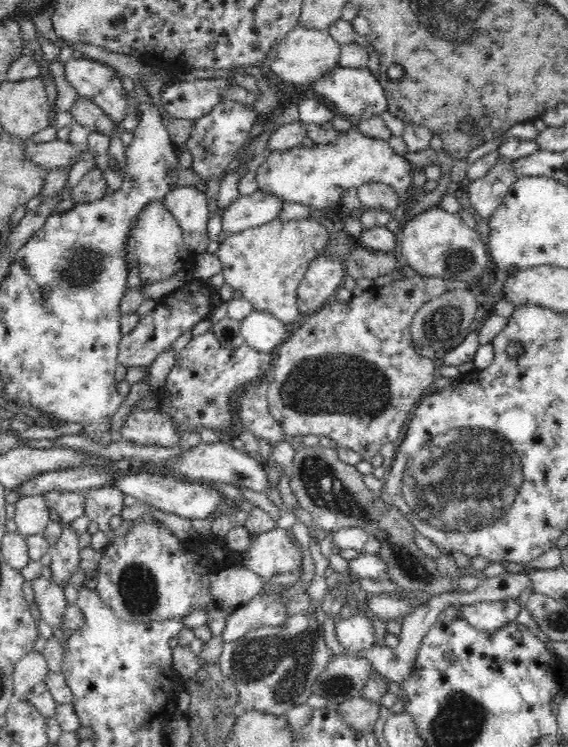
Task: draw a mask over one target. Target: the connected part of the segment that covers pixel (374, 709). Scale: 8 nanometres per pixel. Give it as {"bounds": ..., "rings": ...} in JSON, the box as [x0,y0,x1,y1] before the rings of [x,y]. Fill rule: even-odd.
{"bounds":[337,695,380,731],"rings":[[[362,695],[337,706],[339,715],[356,730],[372,731],[380,716],[380,703]]]}

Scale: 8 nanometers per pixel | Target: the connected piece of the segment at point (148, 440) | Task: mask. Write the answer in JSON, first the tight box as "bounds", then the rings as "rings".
{"bounds":[121,409,184,446],"rings":[[[155,409],[137,410],[127,416],[121,429],[122,438],[145,445],[172,446],[184,443],[183,432],[175,432],[168,415]]]}

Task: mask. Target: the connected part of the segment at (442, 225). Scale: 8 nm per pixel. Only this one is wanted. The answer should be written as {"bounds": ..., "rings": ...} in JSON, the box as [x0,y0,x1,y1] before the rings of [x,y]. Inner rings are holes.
{"bounds":[399,206,491,284],"rings":[[[438,206],[425,210],[407,221],[402,228],[399,243],[402,262],[423,276],[442,277],[472,284],[491,262],[487,245],[480,240],[480,234],[468,227],[461,215],[444,211]]]}

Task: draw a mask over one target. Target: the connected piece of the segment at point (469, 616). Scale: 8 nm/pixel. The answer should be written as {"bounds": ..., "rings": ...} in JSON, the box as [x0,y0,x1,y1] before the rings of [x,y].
{"bounds":[460,598,520,632],"rings":[[[512,598],[500,602],[460,605],[460,617],[470,626],[492,632],[514,621],[520,610],[517,599]]]}

